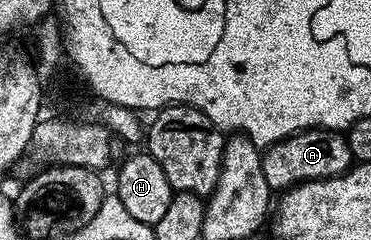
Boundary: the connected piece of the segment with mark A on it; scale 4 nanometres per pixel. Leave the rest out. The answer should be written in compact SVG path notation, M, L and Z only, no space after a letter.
M304 129L292 133L268 146L262 152L263 179L273 191L292 189L304 181L315 179L331 179L335 175L347 172L354 164L351 147L347 143L345 133L336 129Z

